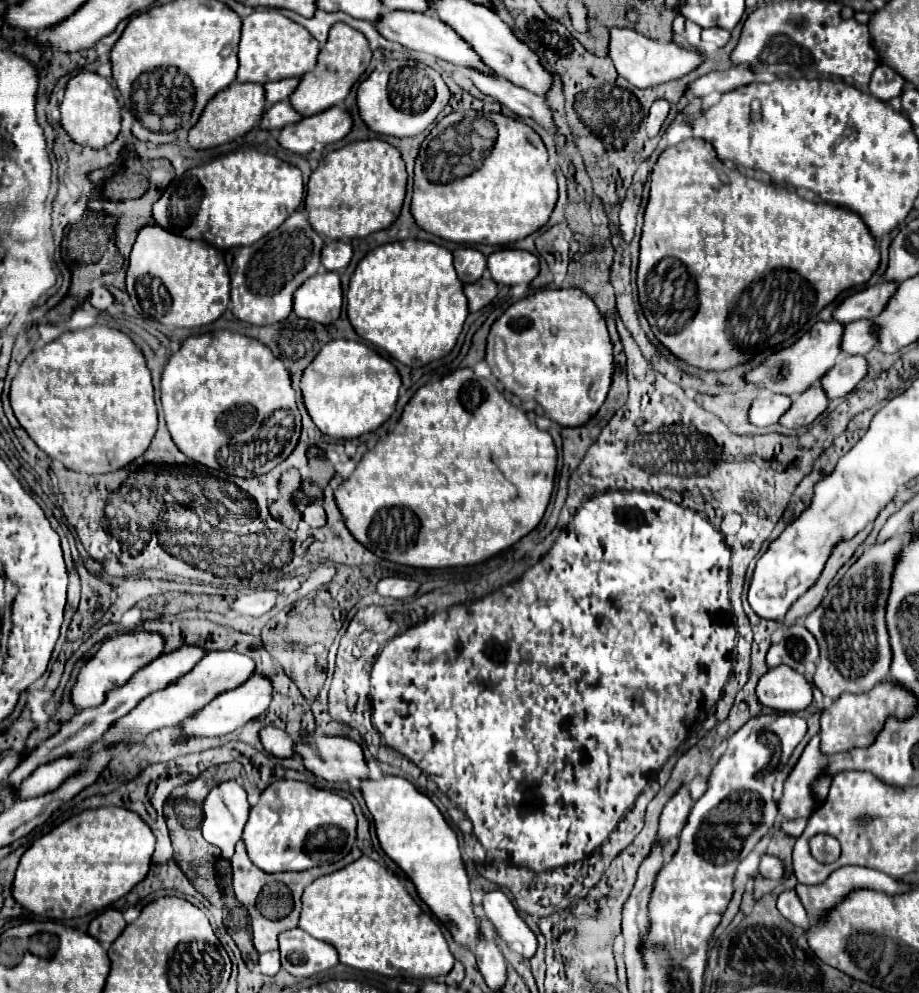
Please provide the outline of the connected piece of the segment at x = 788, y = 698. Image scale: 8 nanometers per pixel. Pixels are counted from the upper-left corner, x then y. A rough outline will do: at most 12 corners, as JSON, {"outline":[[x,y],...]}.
{"outline":[[770,668],[758,700],[780,712],[810,706],[812,686],[794,668]]}

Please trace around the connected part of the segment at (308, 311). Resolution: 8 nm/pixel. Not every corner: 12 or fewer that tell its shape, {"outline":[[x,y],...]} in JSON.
{"outline":[[336,272],[308,278],[296,316],[330,324],[342,310]]}

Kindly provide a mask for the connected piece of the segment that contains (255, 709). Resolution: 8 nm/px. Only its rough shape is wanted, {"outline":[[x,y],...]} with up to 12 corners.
{"outline":[[252,676],[180,726],[188,736],[224,736],[260,716],[270,682]]}

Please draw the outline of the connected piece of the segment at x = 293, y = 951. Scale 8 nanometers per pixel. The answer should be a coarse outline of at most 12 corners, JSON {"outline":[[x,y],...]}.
{"outline":[[280,932],[282,968],[312,976],[338,964],[332,944]]}

